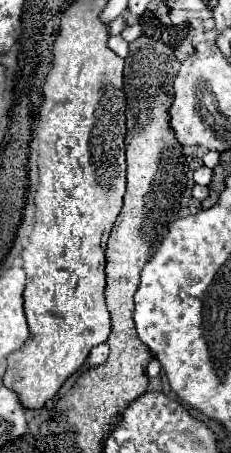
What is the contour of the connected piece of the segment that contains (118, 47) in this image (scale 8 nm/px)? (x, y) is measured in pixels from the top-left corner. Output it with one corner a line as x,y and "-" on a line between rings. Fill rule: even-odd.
114,35
108,39
108,47
118,55
118,57
126,57
128,55
128,43
120,37
120,35

